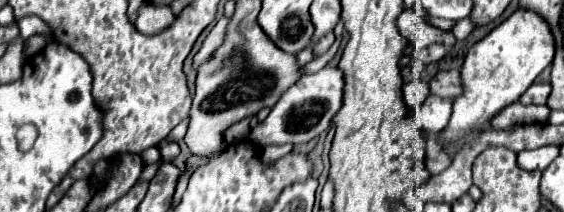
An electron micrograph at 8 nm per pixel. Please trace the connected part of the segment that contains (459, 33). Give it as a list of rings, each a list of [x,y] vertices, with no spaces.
[[[466,17],[466,19],[460,19],[460,21],[456,21],[456,25],[454,25],[454,29],[452,29],[452,33],[454,33],[454,37],[458,39],[458,41],[464,41],[470,33],[472,33],[472,29],[474,29],[474,23]]]

